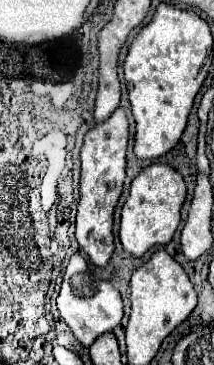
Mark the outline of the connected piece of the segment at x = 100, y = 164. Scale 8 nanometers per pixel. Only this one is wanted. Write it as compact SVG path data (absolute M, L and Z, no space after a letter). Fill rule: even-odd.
M119 107L109 119L95 125L83 139L81 147L81 199L77 205L77 243L89 255L95 267L105 267L115 249L113 245L113 211L123 191L125 151L129 137L129 121Z

